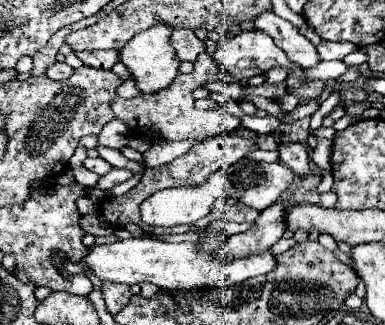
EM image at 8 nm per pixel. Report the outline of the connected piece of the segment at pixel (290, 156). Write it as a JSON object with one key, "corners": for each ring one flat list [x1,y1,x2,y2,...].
{"corners":[[301,142,279,144,279,160,297,174,307,174,309,168,309,152]]}

